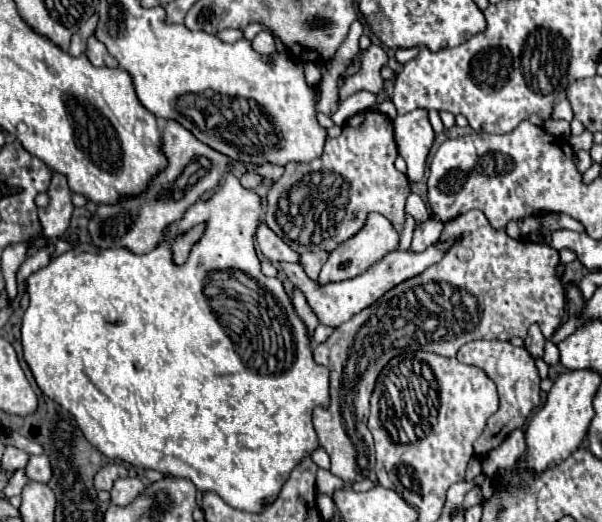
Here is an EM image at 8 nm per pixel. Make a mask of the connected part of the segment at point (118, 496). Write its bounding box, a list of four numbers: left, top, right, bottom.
[111,478,145,506]

